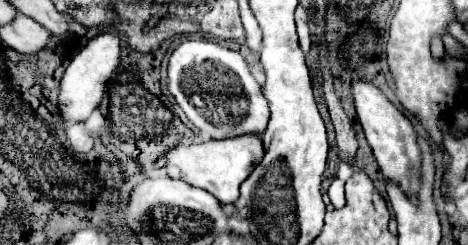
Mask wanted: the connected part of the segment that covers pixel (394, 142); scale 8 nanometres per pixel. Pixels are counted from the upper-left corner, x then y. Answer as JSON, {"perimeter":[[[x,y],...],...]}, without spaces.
{"perimeter":[[[356,78],[350,82],[350,92],[354,96],[354,106],[358,120],[364,128],[366,140],[374,150],[378,166],[384,178],[398,182],[408,194],[414,194],[418,188],[418,168],[420,168],[420,150],[416,144],[416,130],[406,114],[396,108],[382,90],[368,78]]]}

